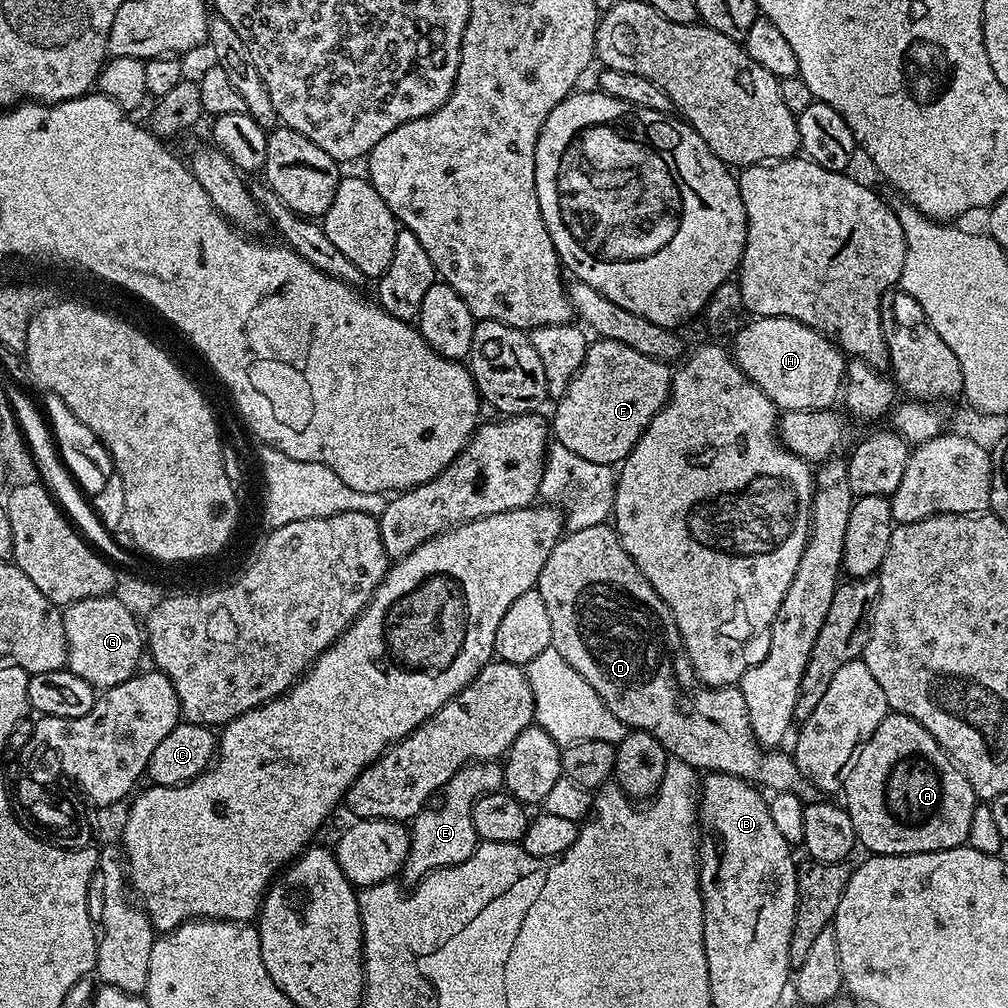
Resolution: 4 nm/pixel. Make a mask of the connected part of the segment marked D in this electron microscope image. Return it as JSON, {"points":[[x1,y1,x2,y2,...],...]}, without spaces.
{"points":[[602,523,590,526,589,529,580,529,577,532,569,531,566,538,561,538,554,546,554,550,550,550,550,558,546,562,546,566,542,566,542,574,538,578,536,588,542,594,542,602,546,602,546,610,550,613,552,647,556,648,566,663,597,691,598,697,609,708,611,714,626,724,629,729,648,732,654,738,658,738,658,742,662,742,662,746,668,751,669,757,686,762,691,768,703,770,705,773,726,772,731,776,739,776,741,780,763,786,769,793,789,792,805,802,816,802,821,799,820,789,801,774,795,759,789,753,787,756,784,750,761,748,760,743,756,741,750,730,750,714,746,714,746,698,740,693,739,687,709,688,696,679,692,665,688,662,688,652,684,649,684,643,680,637,676,619,672,616,672,611,666,606,666,602,662,602,662,598,654,590,654,586,650,586,650,582,646,582,646,578,640,573,638,566,630,558,630,554,626,554,615,527]]}

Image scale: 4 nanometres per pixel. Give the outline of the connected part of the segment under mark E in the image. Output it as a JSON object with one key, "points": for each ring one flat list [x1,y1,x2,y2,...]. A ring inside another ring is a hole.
{"points":[[473,762,464,765,463,768,450,778,442,789,439,797,440,805,425,807,410,821,410,850,408,860,402,869,403,879,409,882,424,879,430,872,436,872,439,868,449,868,455,864,466,862,476,852,478,837,472,821,472,808,476,800,495,792,504,783,504,770,496,762]]}

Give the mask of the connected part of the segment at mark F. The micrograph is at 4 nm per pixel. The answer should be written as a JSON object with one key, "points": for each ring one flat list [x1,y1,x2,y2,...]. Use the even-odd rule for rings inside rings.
{"points":[[593,339,588,346,588,353,582,367,568,384,563,396,555,401,556,413,550,416,550,432,555,443,566,446,574,454,590,462,606,465,619,465,632,453,632,447,640,440,648,424,660,413,672,395,673,369,663,360,646,358,622,342]]}

